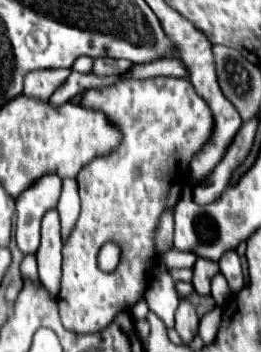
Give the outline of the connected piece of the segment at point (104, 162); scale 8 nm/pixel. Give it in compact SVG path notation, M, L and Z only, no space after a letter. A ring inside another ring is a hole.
M156 76L146 80L126 80L118 82L110 88L92 88L82 94L80 106L86 110L102 112L112 124L120 130L122 140L116 150L112 150L108 156L98 156L90 164L86 164L78 174L78 190L82 200L82 212L76 222L76 228L72 230L72 236L64 244L62 256L62 286L58 292L58 306L60 306L60 318L66 330L76 334L88 334L98 332L106 328L108 322L114 320L114 316L122 308L132 308L140 292L144 288L146 272L150 268L150 262L154 258L152 248L152 230L156 228L158 216L174 206L180 198L184 178L188 174L188 162L200 150L212 130L212 112L208 104L194 92L188 78L168 78L168 76ZM106 242L114 242L120 246L120 264L114 272L102 272L96 266L96 254Z

